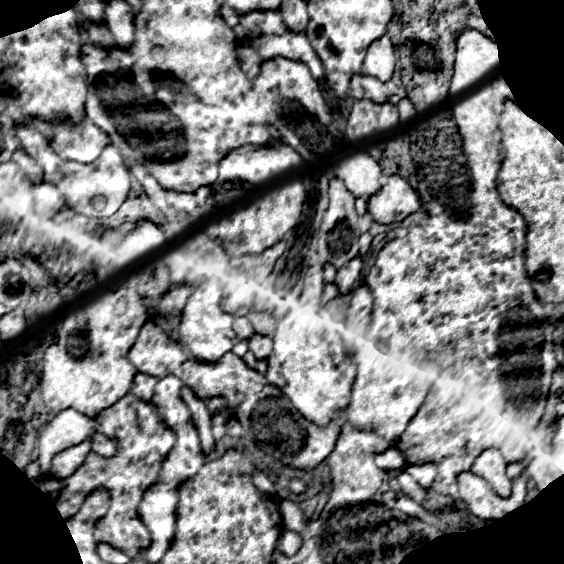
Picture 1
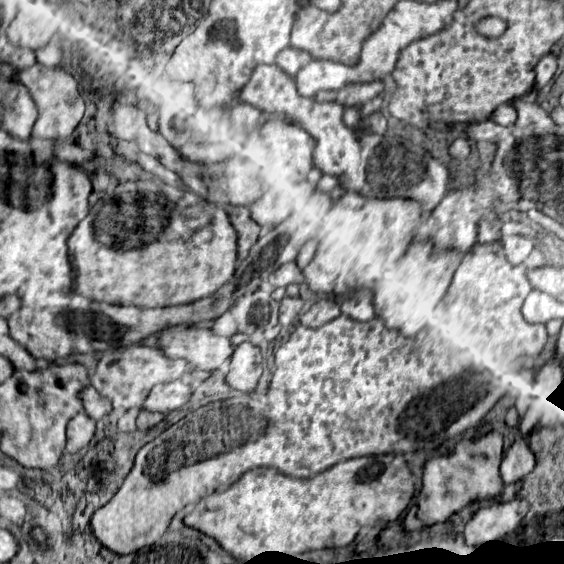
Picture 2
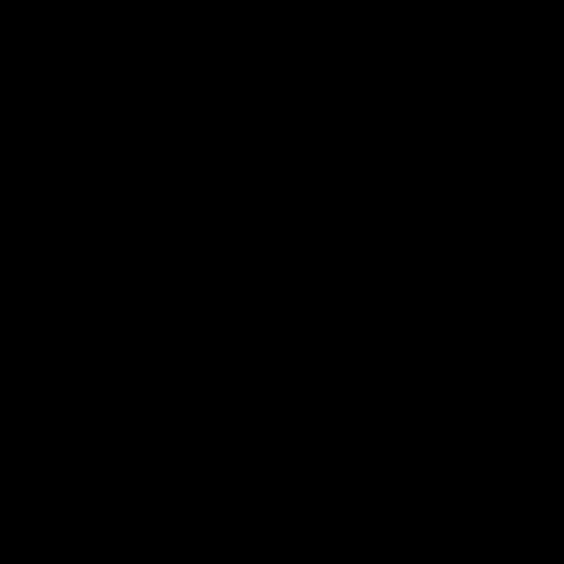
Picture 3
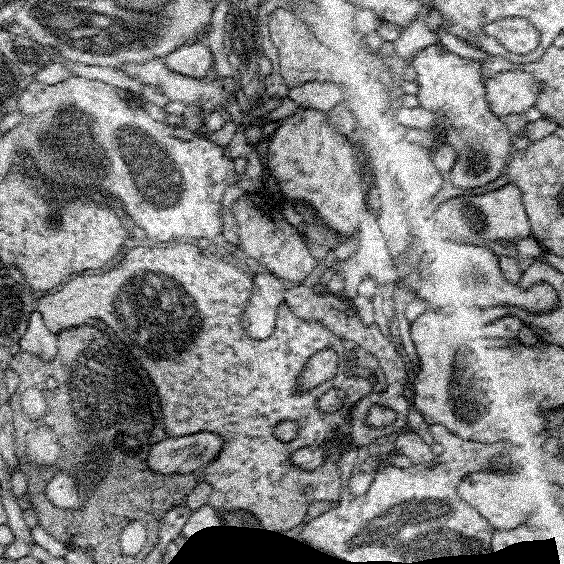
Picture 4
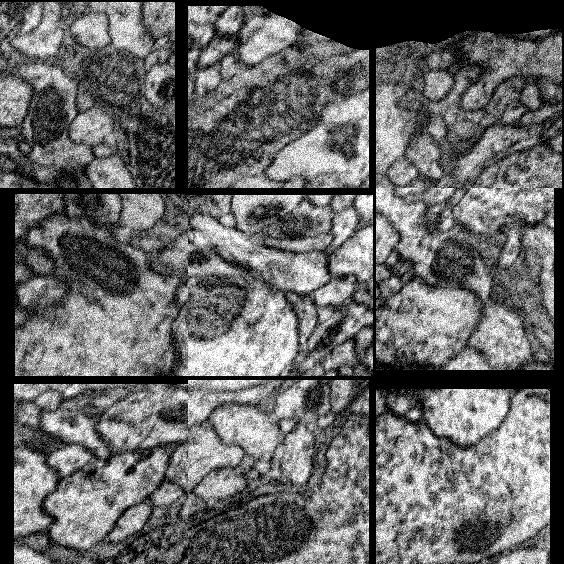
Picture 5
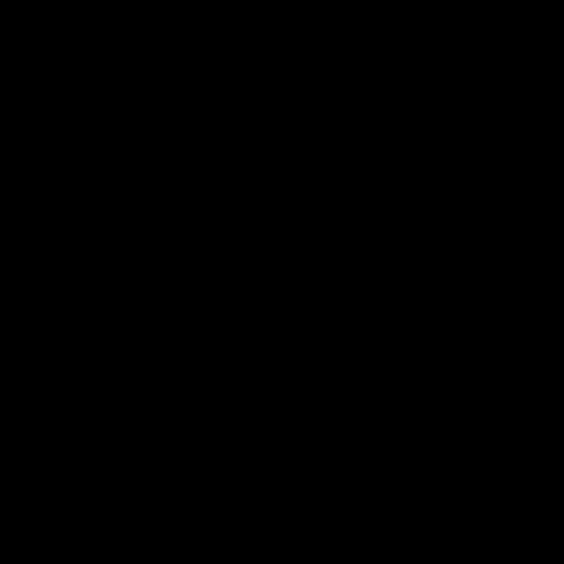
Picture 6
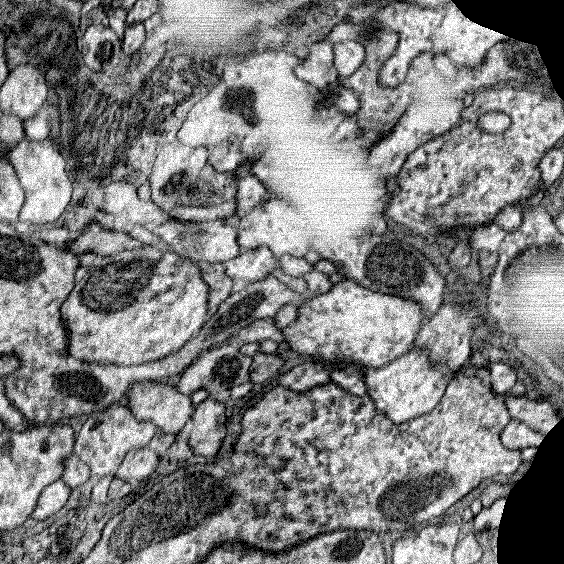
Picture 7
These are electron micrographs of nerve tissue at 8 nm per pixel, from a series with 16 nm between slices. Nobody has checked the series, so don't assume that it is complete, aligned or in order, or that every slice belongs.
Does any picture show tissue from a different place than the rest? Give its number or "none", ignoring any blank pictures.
4

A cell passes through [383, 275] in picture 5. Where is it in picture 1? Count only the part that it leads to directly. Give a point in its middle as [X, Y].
[243, 328]

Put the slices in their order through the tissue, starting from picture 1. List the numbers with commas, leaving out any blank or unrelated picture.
1, 2, 7, 5

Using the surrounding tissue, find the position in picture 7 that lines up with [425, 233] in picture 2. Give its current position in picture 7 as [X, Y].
[424, 339]

